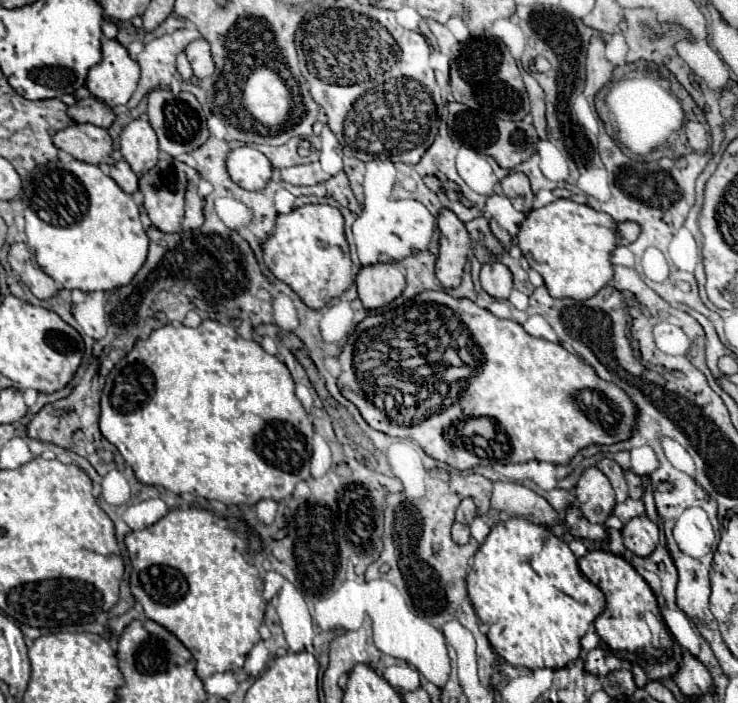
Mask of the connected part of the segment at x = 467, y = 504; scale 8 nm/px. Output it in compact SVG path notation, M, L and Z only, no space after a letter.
M464 498L458 506L458 512L456 512L456 520L462 522L462 524L470 524L472 520L476 518L476 504L472 498Z

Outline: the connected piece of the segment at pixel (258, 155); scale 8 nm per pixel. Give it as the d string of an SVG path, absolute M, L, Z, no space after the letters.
M252 146L234 148L228 154L226 168L228 168L230 178L246 190L266 188L266 184L272 178L272 172L274 172L272 162L260 150L252 148Z

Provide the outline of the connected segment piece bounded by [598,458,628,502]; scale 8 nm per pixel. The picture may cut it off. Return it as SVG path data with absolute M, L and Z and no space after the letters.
M602 458L598 462L598 468L608 476L614 492L616 492L616 502L624 502L628 498L628 486L626 486L626 480L624 480L624 472L622 468L610 460L610 458Z

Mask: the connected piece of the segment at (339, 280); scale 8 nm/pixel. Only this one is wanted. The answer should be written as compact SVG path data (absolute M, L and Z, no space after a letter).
M306 204L290 214L278 216L274 232L264 244L264 262L274 276L286 282L312 310L324 308L354 282L350 248L344 236L344 218L334 206Z

